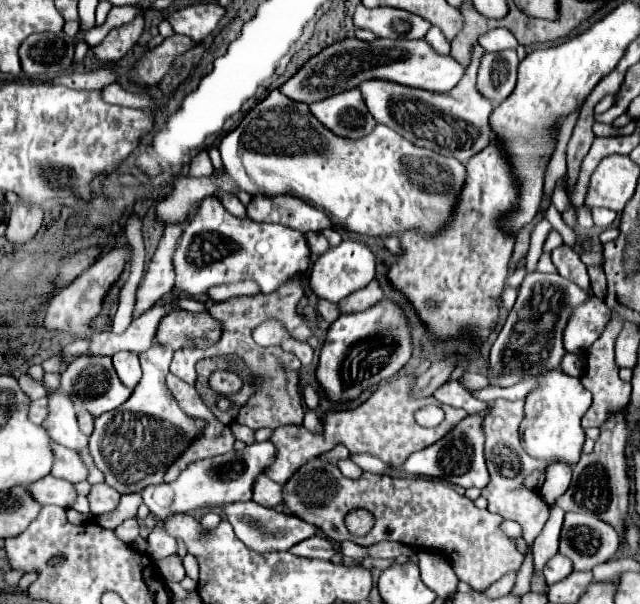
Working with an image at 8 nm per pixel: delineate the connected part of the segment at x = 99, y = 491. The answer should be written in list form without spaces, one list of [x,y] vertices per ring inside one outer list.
[[[95,484],[87,498],[89,498],[89,504],[91,504],[93,516],[113,512],[119,506],[119,492],[115,488],[109,488],[107,484]]]

